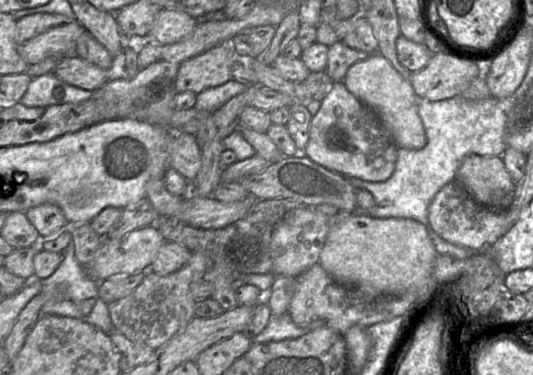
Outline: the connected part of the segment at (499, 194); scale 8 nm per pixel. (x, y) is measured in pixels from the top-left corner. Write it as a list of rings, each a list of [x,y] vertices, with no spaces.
[[[467,155],[455,180],[478,204],[492,210],[504,211],[514,199],[515,182],[501,156]]]

